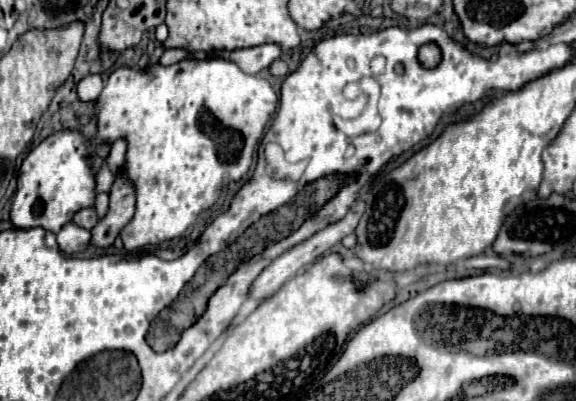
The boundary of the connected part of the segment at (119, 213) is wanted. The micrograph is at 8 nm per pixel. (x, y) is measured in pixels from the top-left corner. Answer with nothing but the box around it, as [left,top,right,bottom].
[90,173,134,247]

